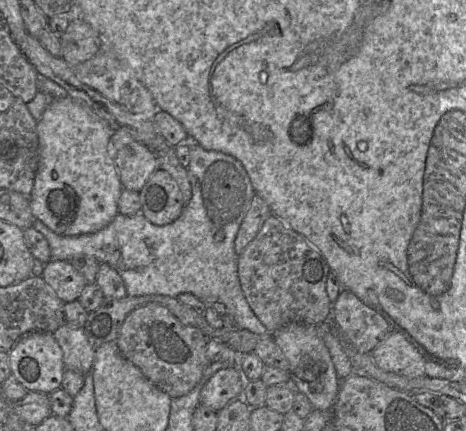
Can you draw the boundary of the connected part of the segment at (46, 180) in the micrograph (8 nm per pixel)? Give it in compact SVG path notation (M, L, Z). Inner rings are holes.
M67 95L53 98L38 120L37 132L39 162L29 195L34 218L61 236L94 233L106 227L119 213L118 200L123 190L115 163L108 153L112 128L90 107Z

